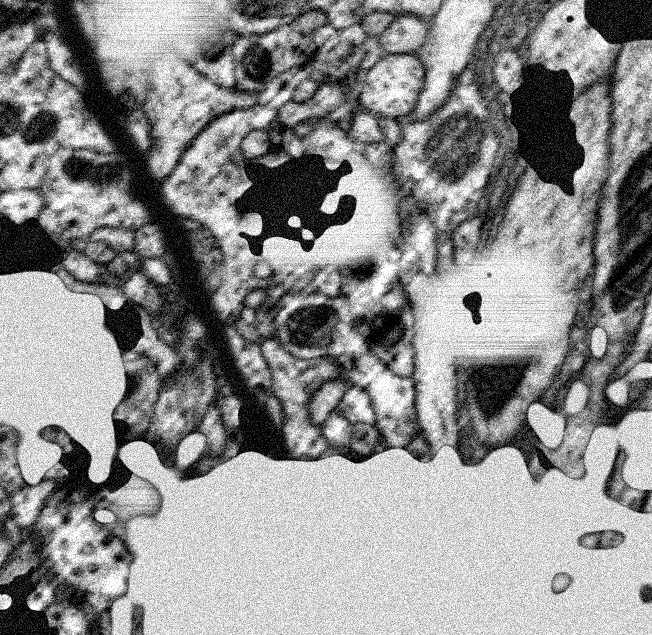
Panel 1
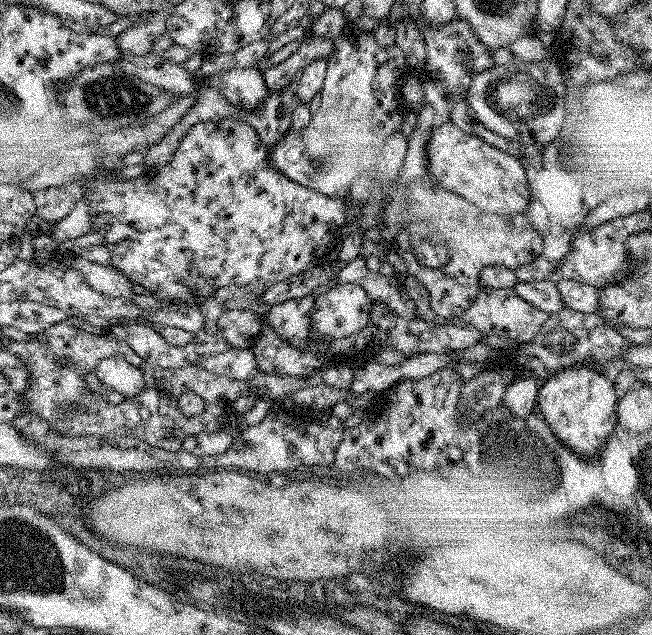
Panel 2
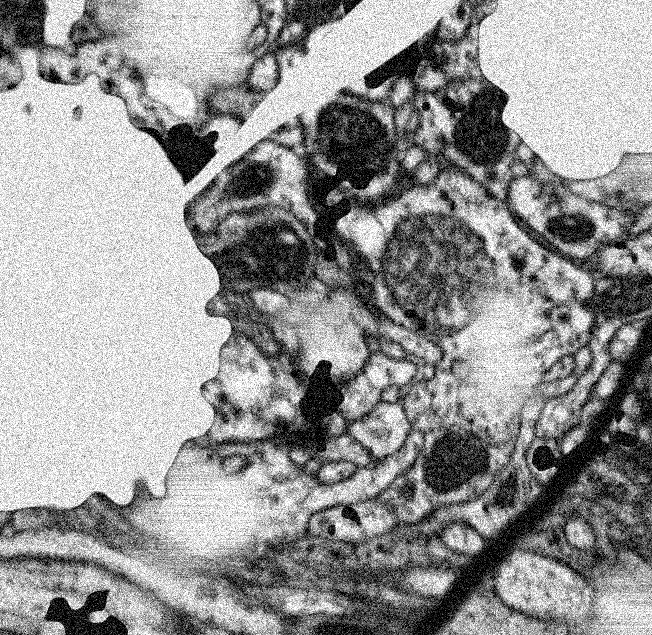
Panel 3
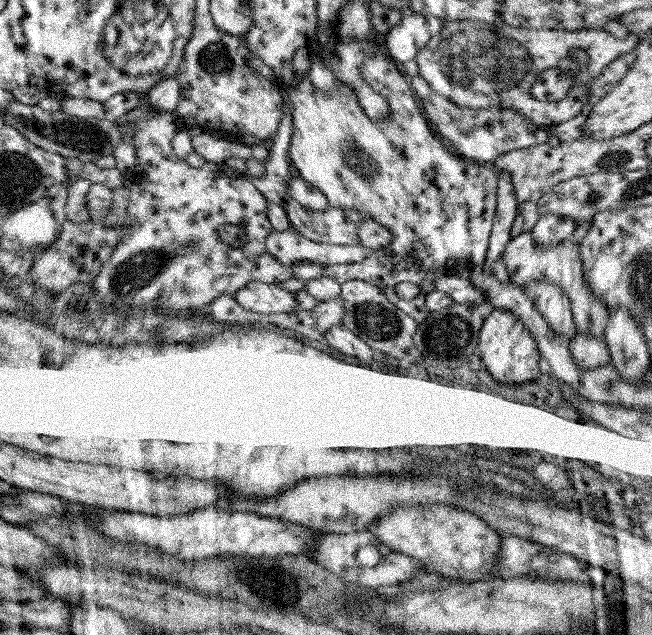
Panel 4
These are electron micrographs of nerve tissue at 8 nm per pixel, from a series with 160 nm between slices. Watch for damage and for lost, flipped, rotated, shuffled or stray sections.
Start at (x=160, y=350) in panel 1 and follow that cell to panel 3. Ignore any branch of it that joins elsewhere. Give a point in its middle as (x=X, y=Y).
(x=269, y=250)

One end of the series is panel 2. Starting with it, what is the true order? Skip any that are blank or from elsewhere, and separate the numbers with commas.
2, 1, 3, 4

